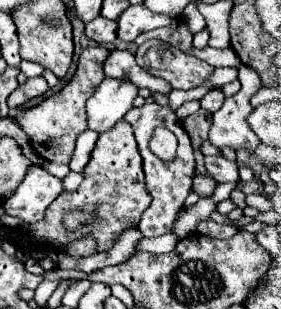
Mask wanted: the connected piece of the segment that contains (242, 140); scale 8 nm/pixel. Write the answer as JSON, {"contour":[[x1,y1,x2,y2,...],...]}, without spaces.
{"contour":[[245,64,239,66,241,90,225,100,221,110,213,114,213,124,209,130,208,140,213,146,223,148,231,146,235,150,255,150,259,138,247,124,247,116,253,110,249,100,261,88,261,80,253,68]]}

